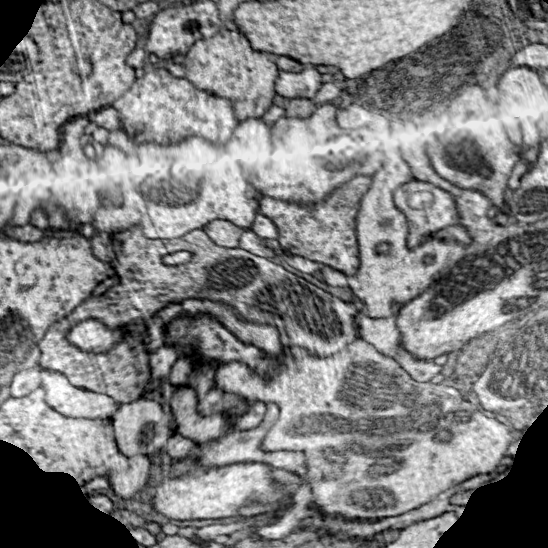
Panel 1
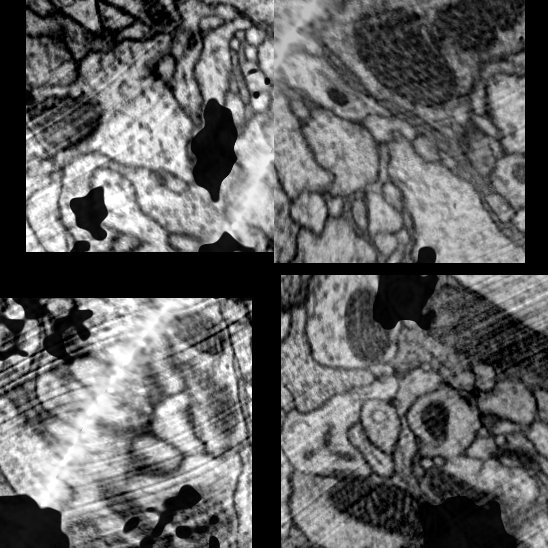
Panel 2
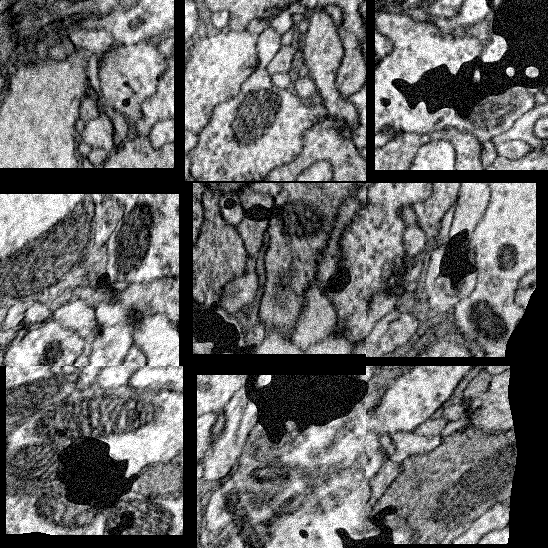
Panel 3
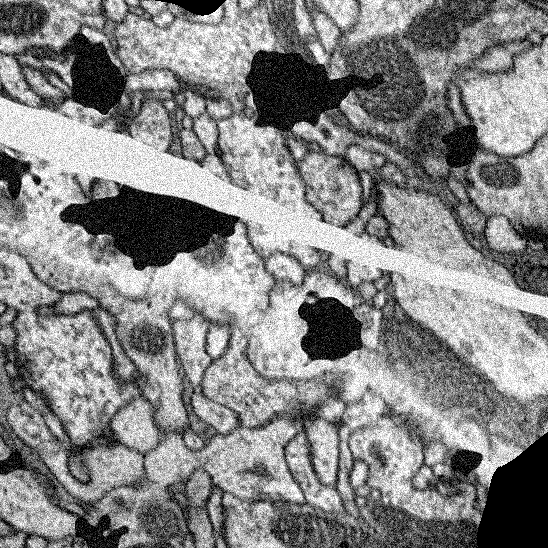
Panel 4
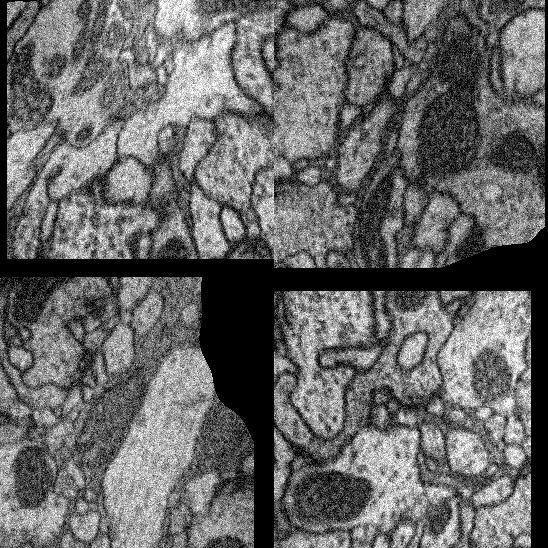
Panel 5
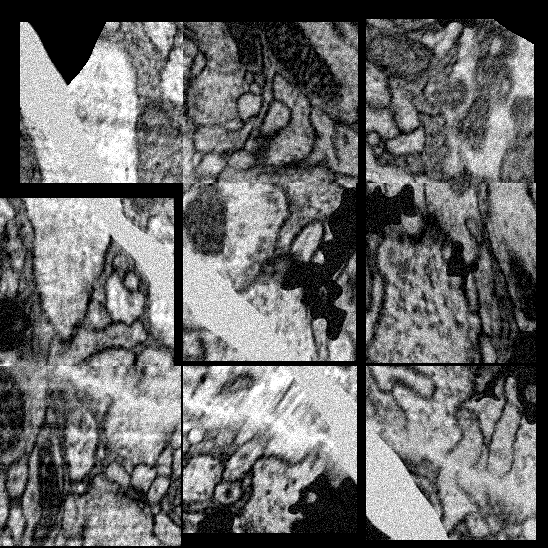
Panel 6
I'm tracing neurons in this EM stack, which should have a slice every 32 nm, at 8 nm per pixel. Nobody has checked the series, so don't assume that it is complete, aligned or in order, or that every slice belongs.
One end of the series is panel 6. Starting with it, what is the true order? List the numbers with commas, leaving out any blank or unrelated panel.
6, 5, 4, 3, 2, 1

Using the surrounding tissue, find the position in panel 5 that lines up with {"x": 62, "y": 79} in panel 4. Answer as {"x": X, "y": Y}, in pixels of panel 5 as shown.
{"x": 418, "y": 546}

